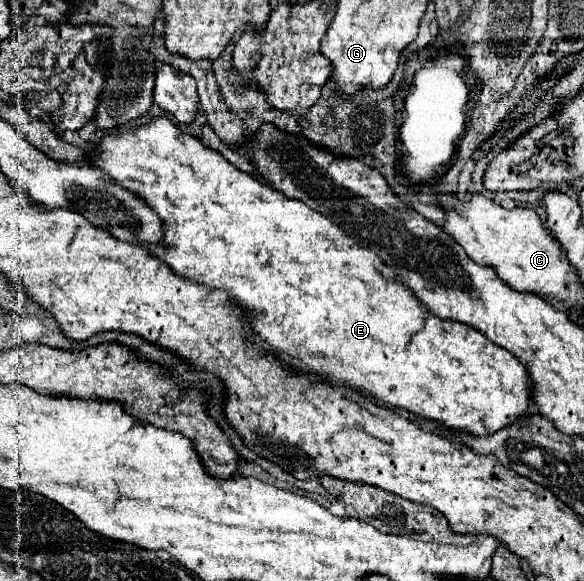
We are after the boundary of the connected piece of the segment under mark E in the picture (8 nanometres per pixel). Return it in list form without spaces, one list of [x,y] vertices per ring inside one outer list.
[[[154,118],[150,124],[140,126],[132,132],[124,132],[118,136],[106,136],[100,142],[100,152],[92,152],[90,154],[90,164],[104,170],[110,178],[114,178],[120,186],[124,186],[126,190],[138,194],[140,198],[144,198],[144,202],[162,218],[164,222],[164,238],[168,242],[168,248],[158,248],[158,246],[148,246],[150,252],[160,258],[162,262],[166,262],[178,276],[184,276],[192,282],[198,284],[206,284],[212,288],[220,288],[230,292],[238,304],[242,308],[248,310],[248,314],[252,316],[252,330],[256,332],[256,338],[260,338],[260,342],[280,350],[282,354],[288,354],[290,358],[300,360],[300,364],[306,370],[318,372],[318,374],[326,374],[330,378],[334,378],[336,382],[344,382],[352,388],[358,388],[360,392],[374,396],[378,402],[386,402],[388,408],[400,408],[406,410],[418,418],[426,418],[428,422],[436,422],[442,428],[448,428],[452,432],[466,432],[470,436],[488,436],[494,434],[502,428],[508,428],[520,420],[524,420],[530,414],[530,404],[532,404],[532,388],[534,382],[528,374],[528,370],[520,364],[520,360],[516,360],[508,350],[504,352],[504,348],[496,346],[494,342],[490,342],[482,332],[478,332],[476,328],[462,324],[462,322],[454,322],[454,320],[442,320],[438,316],[434,316],[432,312],[428,312],[424,308],[424,304],[412,294],[412,290],[408,290],[402,282],[402,278],[396,274],[396,270],[392,270],[390,266],[386,266],[380,256],[372,250],[366,250],[364,246],[356,244],[350,236],[344,234],[344,230],[340,226],[336,226],[334,222],[330,222],[324,214],[308,208],[304,202],[294,200],[294,198],[286,198],[284,194],[280,194],[278,190],[258,182],[256,178],[252,178],[246,172],[240,172],[234,164],[230,164],[220,152],[206,148],[198,138],[180,132],[168,118]]]

